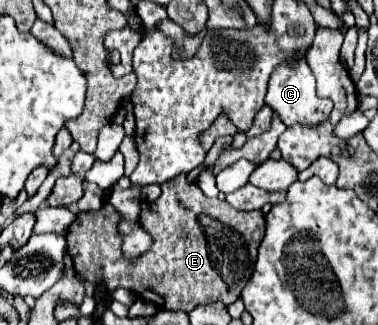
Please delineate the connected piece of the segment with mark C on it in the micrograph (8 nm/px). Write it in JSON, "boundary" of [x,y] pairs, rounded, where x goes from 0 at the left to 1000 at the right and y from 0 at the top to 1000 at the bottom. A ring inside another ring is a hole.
{"boundary":[[[780,163],[770,194],[749,188],[749,200],[733,200],[733,212],[717,225],[701,317],[743,360],[743,372],[754,385],[775,385],[775,378],[839,385],[839,378],[860,372],[876,348],[876,311],[854,311],[833,286],[828,218],[817,212],[817,200],[796,163]]]}

